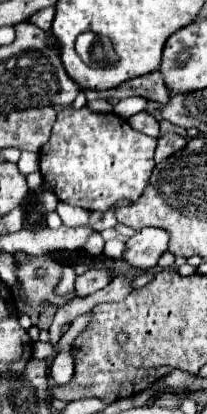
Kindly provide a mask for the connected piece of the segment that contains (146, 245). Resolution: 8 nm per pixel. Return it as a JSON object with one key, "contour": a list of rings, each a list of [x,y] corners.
{"contour":[[[156,227],[138,229],[128,241],[122,259],[134,269],[152,269],[156,267],[160,255],[168,249],[168,233]]]}

